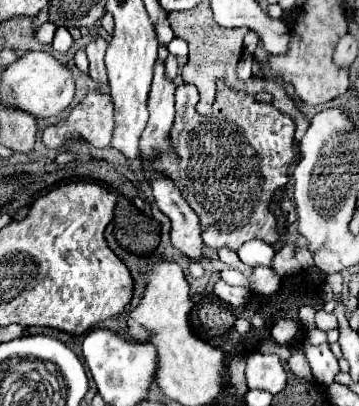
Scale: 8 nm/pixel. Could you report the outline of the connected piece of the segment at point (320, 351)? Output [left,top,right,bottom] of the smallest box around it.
[303,343,339,385]

